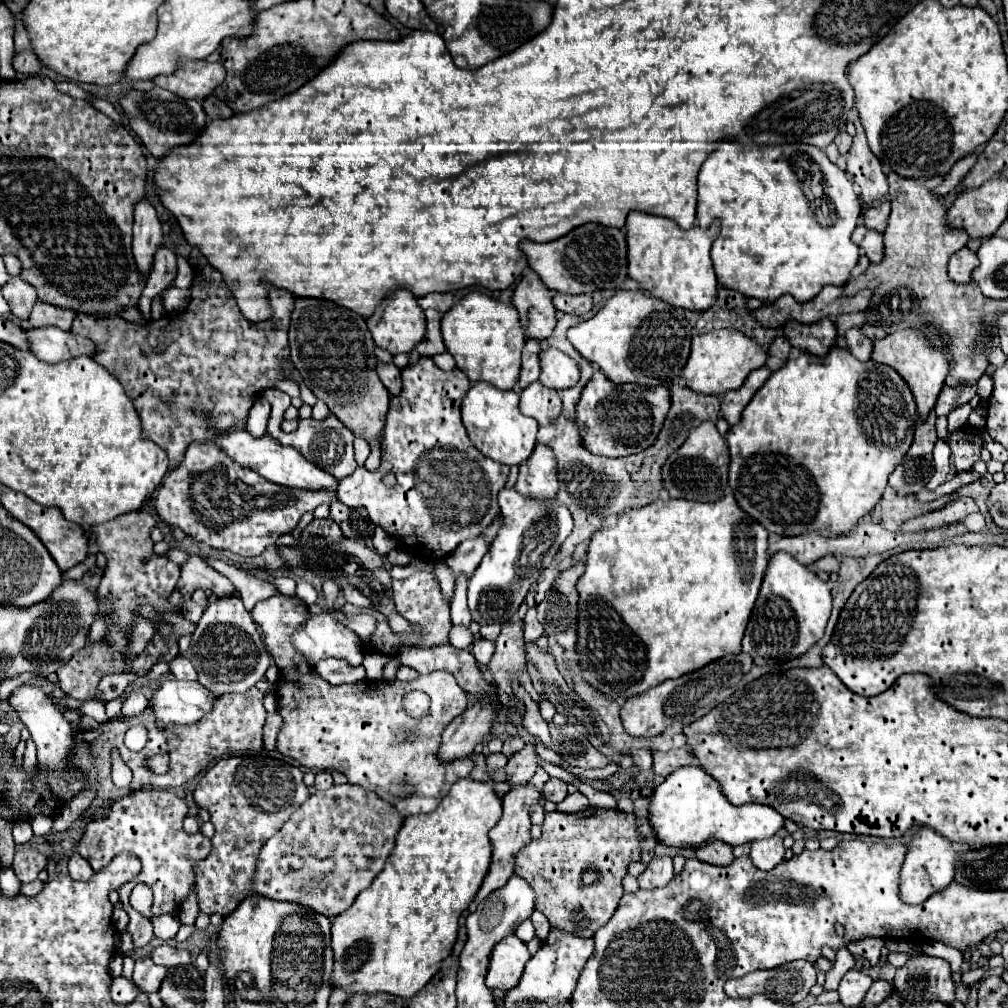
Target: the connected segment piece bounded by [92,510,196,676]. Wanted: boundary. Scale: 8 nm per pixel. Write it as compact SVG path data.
M136 510L130 514L116 516L114 520L102 522L98 526L96 524L92 526L92 532L96 534L96 546L108 560L108 568L103 571L100 586L98 586L98 600L106 602L110 606L106 638L114 644L114 648L118 648L118 650L126 648L128 640L126 640L126 634L122 628L126 628L134 620L138 604L152 604L164 622L170 622L176 626L176 632L168 638L154 636L152 642L146 646L146 650L132 662L130 670L138 672L140 676L148 674L148 670L156 664L156 658L172 662L174 656L178 656L178 638L188 632L194 632L194 628L196 628L192 622L184 620L182 614L178 614L166 602L168 594L174 590L174 586L178 582L180 566L154 554L152 540L150 540L150 530L154 528L154 524L156 524L156 520L150 512Z

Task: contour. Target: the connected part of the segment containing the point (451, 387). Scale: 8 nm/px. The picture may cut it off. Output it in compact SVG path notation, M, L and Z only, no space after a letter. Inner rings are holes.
M420 358L416 364L404 368L402 392L390 398L390 410L382 434L380 468L374 472L368 472L366 468L356 468L350 476L338 482L338 500L342 504L350 508L364 506L374 524L384 528L392 538L396 538L400 548L408 550L420 560L438 562L446 558L460 542L476 538L500 512L496 494L500 488L504 488L510 468L486 458L470 442L460 418L460 402L468 388L470 380L464 372L460 372L458 368L450 372L440 370L432 362L432 358ZM386 470L396 474L398 482L394 488L386 488L380 480L382 474L386 474Z

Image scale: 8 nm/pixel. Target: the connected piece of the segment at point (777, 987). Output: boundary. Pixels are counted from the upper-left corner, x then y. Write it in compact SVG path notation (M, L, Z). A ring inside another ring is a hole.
M794 960L790 964L782 964L772 970L758 970L742 978L732 978L726 982L724 990L730 998L750 998L754 994L764 994L764 996L770 996L770 1000L780 1002L780 1004L798 1004L810 994L810 988L814 984L816 984L814 964L808 960Z

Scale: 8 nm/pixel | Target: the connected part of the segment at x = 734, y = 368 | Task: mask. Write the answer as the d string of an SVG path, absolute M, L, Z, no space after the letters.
M722 328L722 330L712 330L708 334L698 334L692 338L692 352L682 370L682 376L686 378L686 384L694 392L718 396L728 390L740 388L746 376L752 370L762 368L766 360L768 360L768 352L760 344L756 344L756 340L750 340L744 332Z

